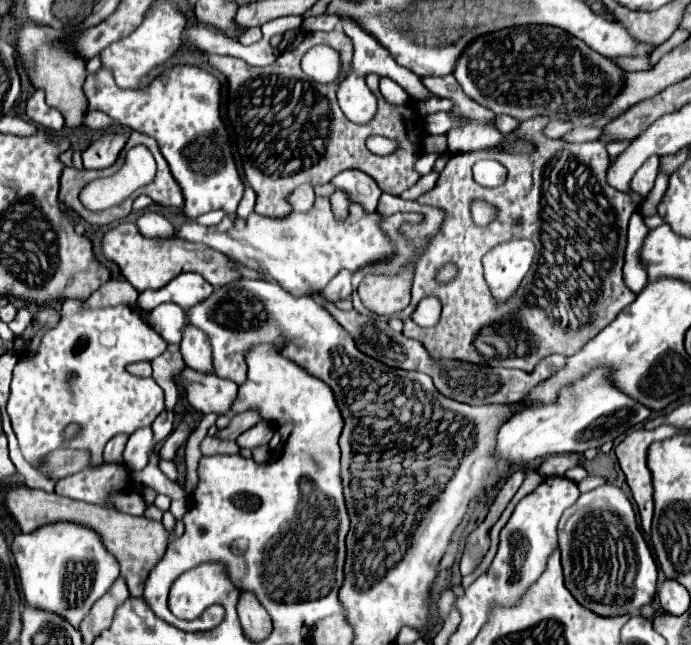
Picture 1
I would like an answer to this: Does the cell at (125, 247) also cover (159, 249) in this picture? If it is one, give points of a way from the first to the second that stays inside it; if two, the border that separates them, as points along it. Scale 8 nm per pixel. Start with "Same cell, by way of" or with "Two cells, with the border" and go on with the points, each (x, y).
Same cell, by way of (140, 258)

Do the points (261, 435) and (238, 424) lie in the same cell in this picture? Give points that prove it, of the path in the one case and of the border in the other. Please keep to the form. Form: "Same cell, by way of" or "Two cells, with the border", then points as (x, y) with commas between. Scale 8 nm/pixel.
Two cells, with the border (237, 441), (237, 438), (243, 432), (246, 432), (264, 419)

